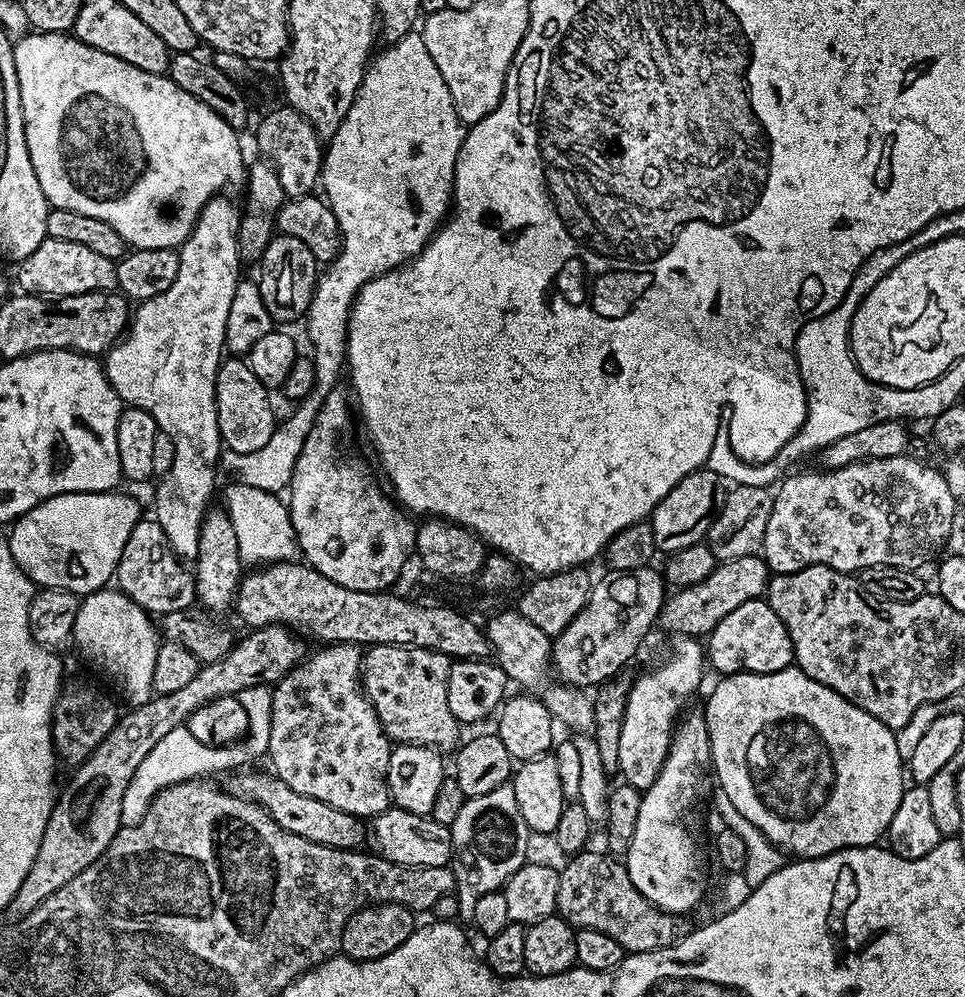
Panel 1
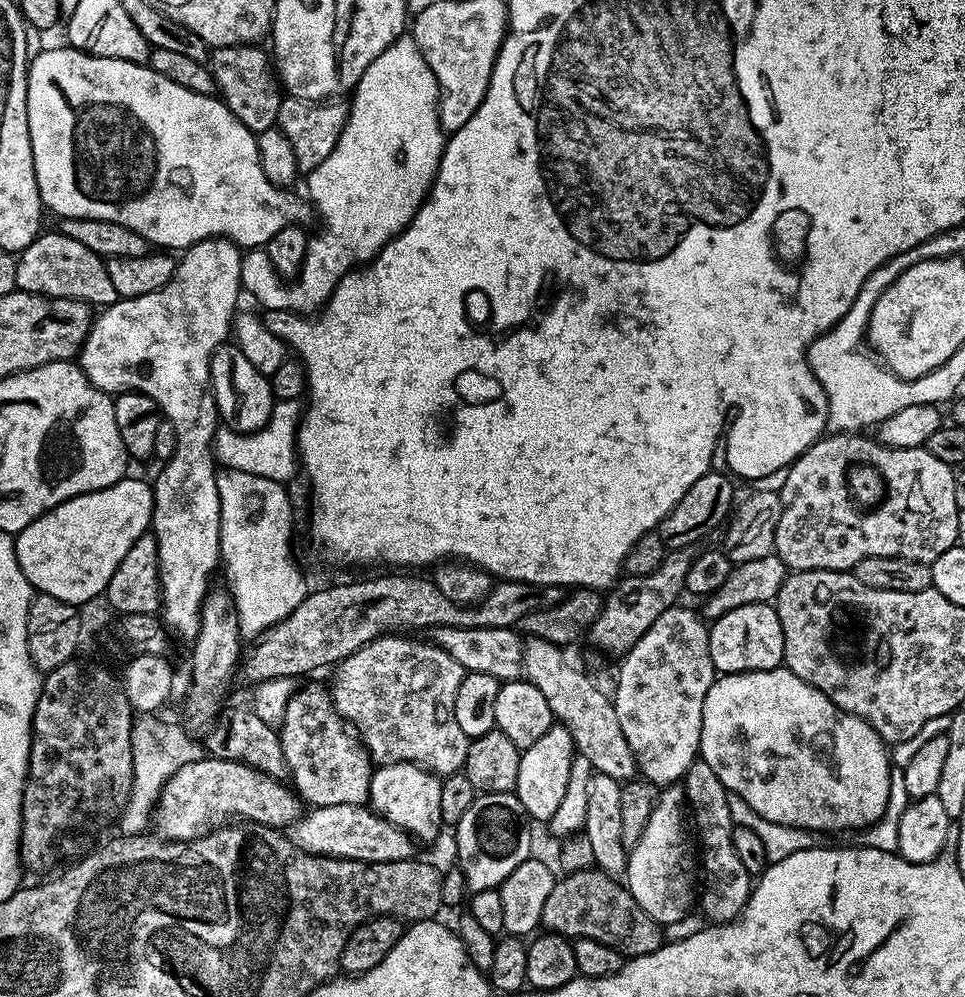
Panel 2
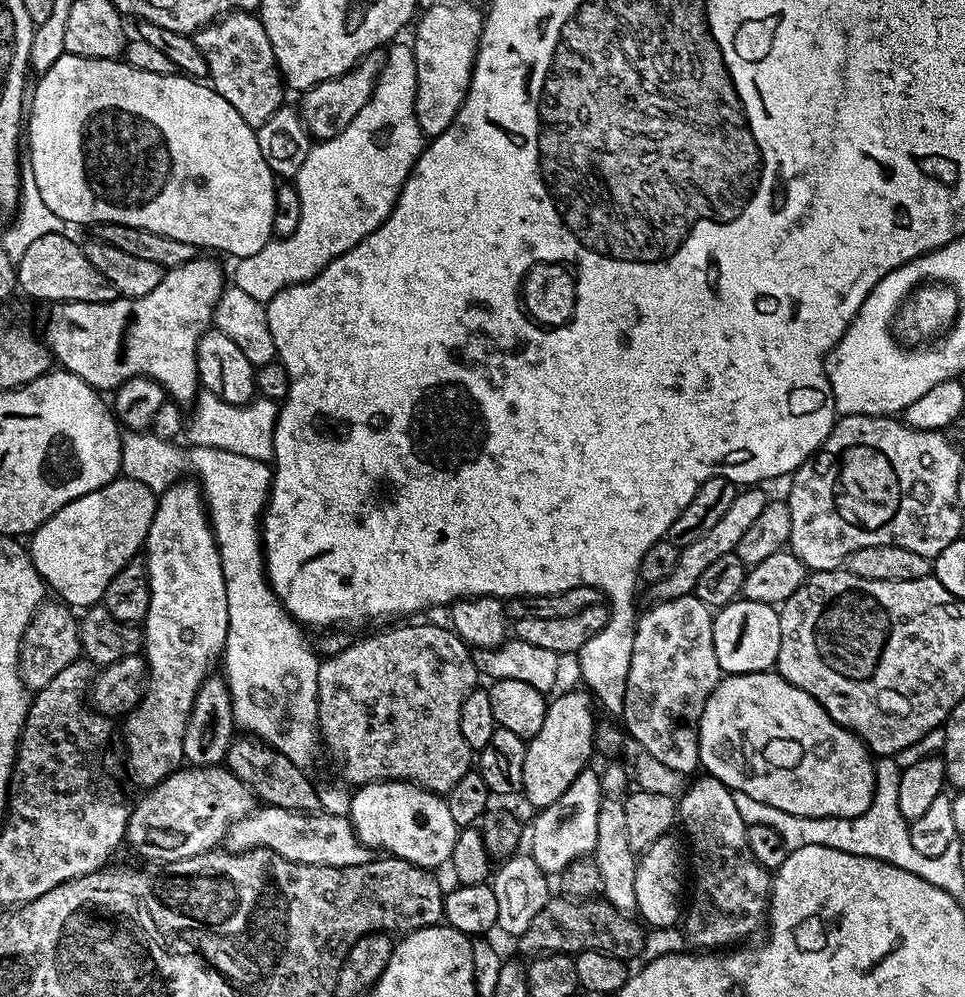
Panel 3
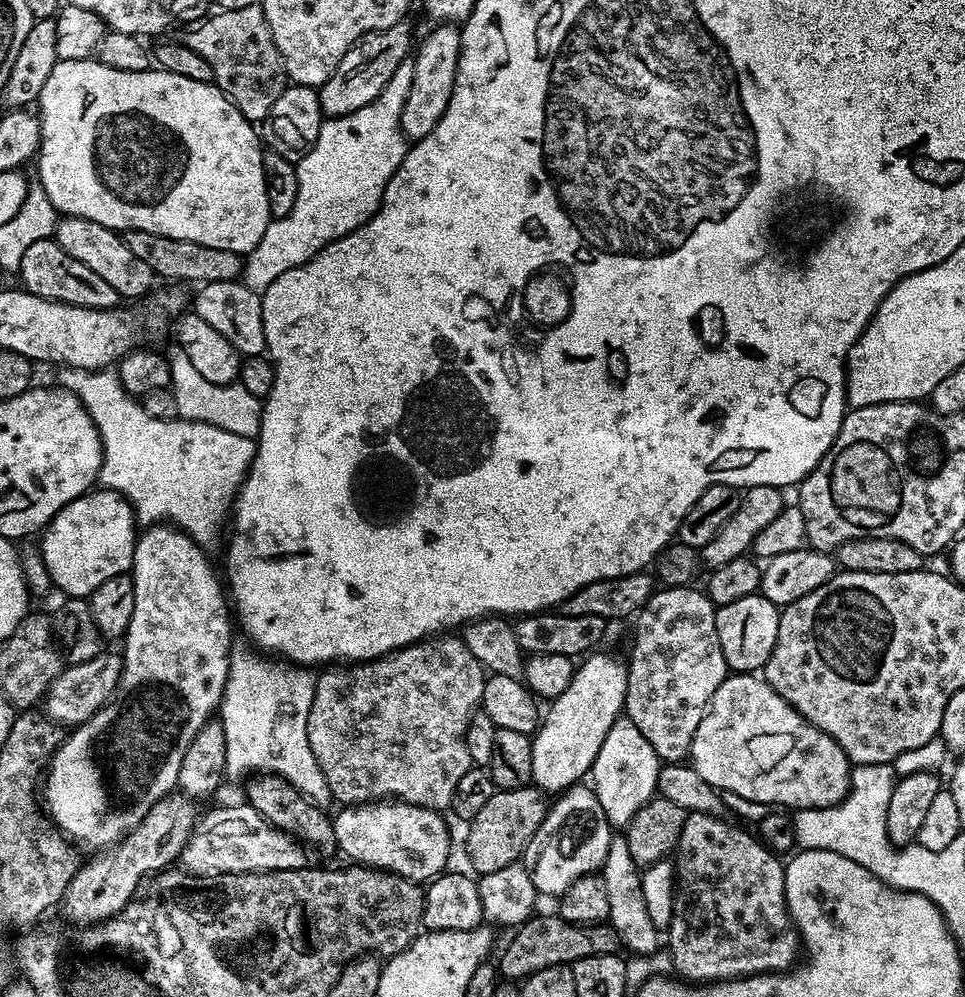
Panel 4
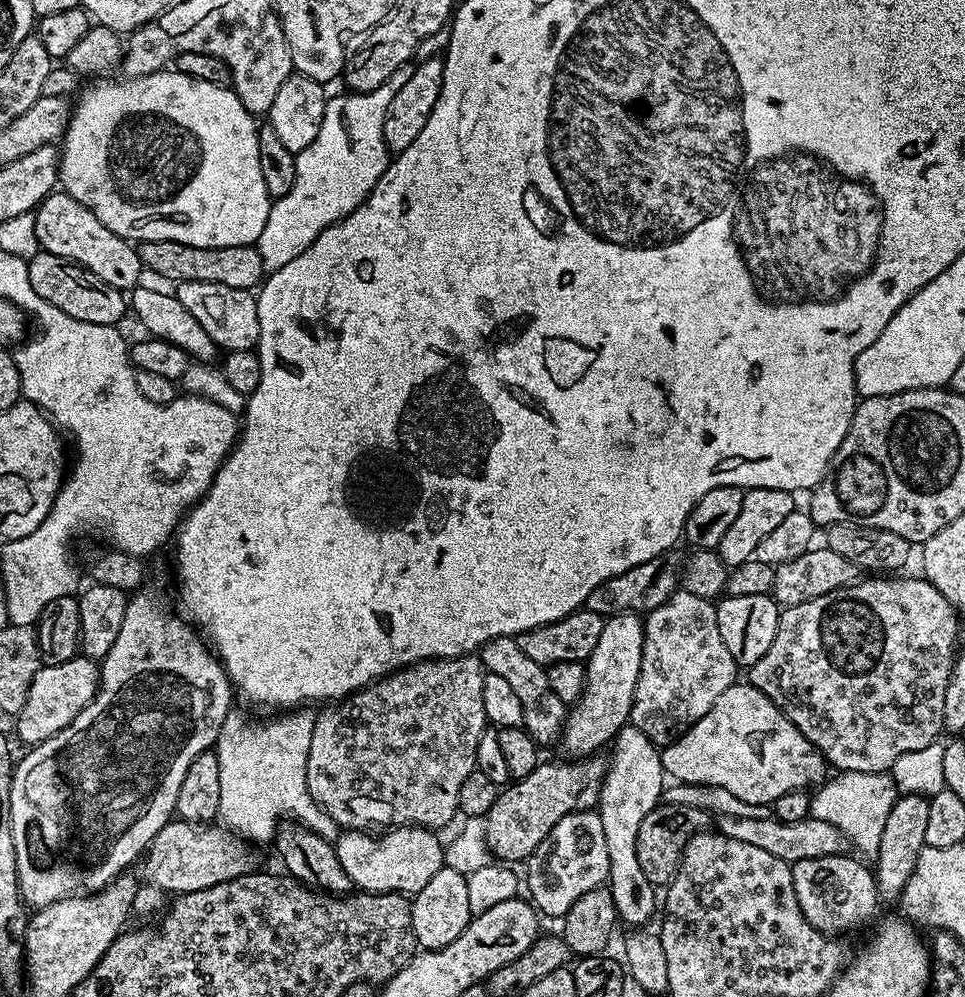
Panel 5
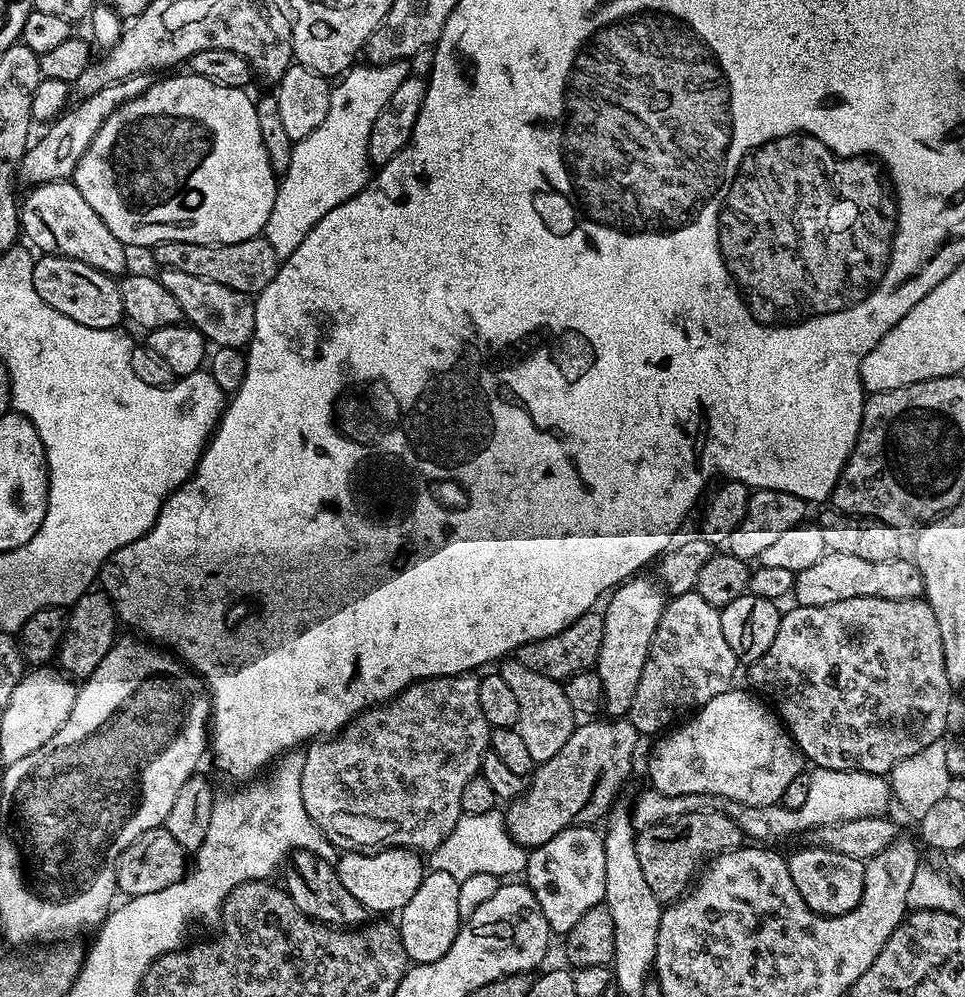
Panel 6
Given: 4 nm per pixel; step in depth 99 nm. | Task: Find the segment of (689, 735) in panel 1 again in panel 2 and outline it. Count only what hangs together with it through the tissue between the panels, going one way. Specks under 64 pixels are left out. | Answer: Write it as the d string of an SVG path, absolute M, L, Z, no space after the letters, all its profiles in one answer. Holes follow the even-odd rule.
M665 787L661 791L660 801L656 803L650 814L650 822L646 824L642 838L638 838L636 845L627 853L626 887L628 893L632 895L634 902L638 902L640 909L661 926L678 922L679 919L691 913L694 901L698 896L698 852L694 847L689 825L688 828L684 825L684 816L686 820L685 800L686 795L683 787Z

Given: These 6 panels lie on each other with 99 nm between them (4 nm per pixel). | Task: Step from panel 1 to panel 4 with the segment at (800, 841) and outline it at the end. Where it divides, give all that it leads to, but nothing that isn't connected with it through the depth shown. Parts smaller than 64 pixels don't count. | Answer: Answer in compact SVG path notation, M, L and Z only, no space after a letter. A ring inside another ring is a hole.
M729 674L722 682L722 686L718 686L714 698L708 703L708 712L702 718L702 722L694 734L690 763L692 768L698 770L698 774L702 774L702 778L706 778L706 782L710 782L710 786L714 786L717 790L733 791L734 794L741 795L742 798L749 799L752 802L760 802L769 806L783 806L788 810L798 808L829 808L834 804L839 804L847 795L850 783L850 761L847 754L838 746L838 742L834 742L822 730L815 728L805 716L800 716L798 710L794 710L794 706L790 706L790 702L786 702L786 698L779 696L768 685L767 680L756 674Z

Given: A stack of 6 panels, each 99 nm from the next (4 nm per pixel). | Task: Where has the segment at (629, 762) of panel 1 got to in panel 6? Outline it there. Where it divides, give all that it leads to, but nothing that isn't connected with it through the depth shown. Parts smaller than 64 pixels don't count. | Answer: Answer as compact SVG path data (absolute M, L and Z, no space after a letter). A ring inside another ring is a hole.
M687 592L681 596L671 597L665 603L664 613L658 622L658 630L654 630L652 641L650 642L650 650L646 658L646 666L642 666L642 678L638 678L638 690L634 690L634 702L628 711L627 720L636 727L641 737L651 738L659 737L661 734L667 733L677 722L683 721L685 718L691 717L706 702L710 702L710 698L718 698L718 694L729 691L733 687L732 675L736 672L738 661L734 650L730 650L730 642L726 642L726 634L722 634L722 618L720 617L720 609L710 606L710 602L706 602L706 598L702 598L695 592Z

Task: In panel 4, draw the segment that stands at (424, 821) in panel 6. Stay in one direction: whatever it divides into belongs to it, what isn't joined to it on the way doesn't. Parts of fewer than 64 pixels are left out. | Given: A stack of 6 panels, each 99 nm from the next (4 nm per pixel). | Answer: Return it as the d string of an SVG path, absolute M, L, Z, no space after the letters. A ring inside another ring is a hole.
M440 634L435 638L419 640L417 644L408 644L396 652L387 652L385 656L379 656L377 660L356 662L351 666L332 666L321 672L324 673L316 676L314 702L310 706L310 718L308 719L308 737L310 738L310 750L330 786L333 801L341 800L339 802L341 805L351 806L395 798L405 800L407 804L417 804L437 810L451 809L454 786L458 786L462 774L466 774L466 770L473 767L464 735L473 712L481 707L480 699L486 679L486 669L478 662L478 658L474 658L474 654L470 654L470 650L466 650L463 639L456 634Z

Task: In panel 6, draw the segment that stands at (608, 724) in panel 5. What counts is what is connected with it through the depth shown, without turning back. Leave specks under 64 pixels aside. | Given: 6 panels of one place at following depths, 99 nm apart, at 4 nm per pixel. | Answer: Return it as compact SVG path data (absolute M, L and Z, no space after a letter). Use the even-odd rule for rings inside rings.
M637 574L619 585L607 600L608 608L603 609L602 650L598 650L594 671L602 680L603 711L609 717L624 718L634 702L634 690L638 690L638 678L642 678L642 666L646 666L652 635L658 630L666 596L655 579L647 580L644 574Z

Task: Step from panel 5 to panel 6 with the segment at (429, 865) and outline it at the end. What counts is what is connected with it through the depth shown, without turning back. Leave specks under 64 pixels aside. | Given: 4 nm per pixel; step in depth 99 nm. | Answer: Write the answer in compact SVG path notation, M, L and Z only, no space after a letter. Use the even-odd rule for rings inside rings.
M391 846L369 852L345 851L335 861L334 867L342 886L346 886L346 890L350 890L350 894L354 894L354 898L358 898L358 902L362 902L362 906L372 914L399 913L406 906L406 902L414 898L414 890L418 890L426 875L426 864L421 853L414 852L411 848Z

